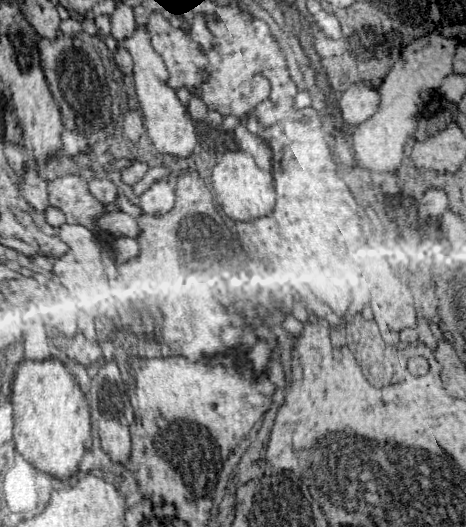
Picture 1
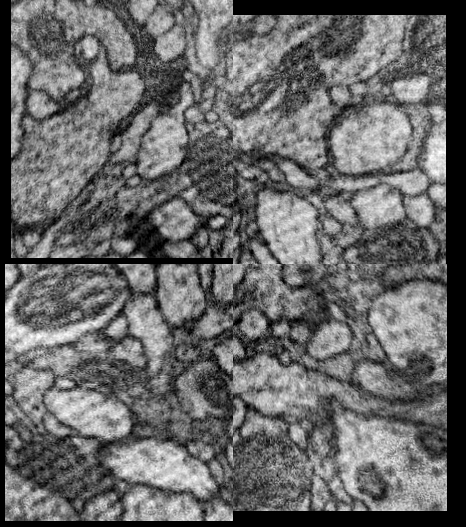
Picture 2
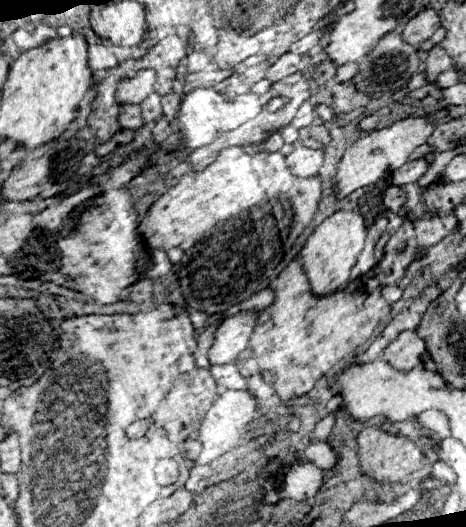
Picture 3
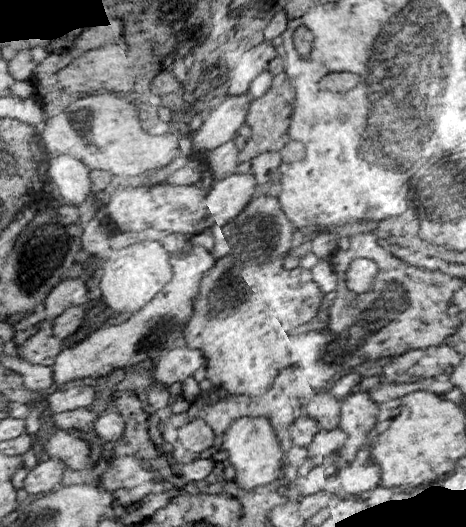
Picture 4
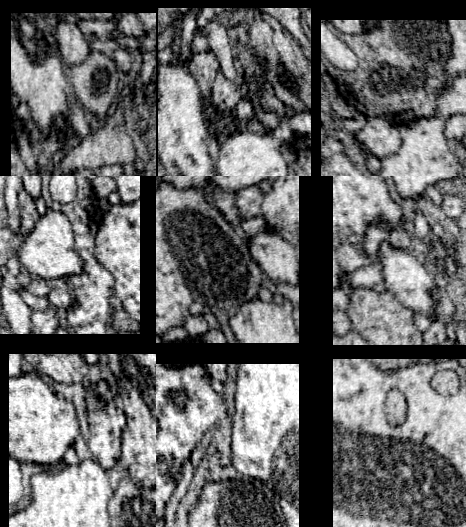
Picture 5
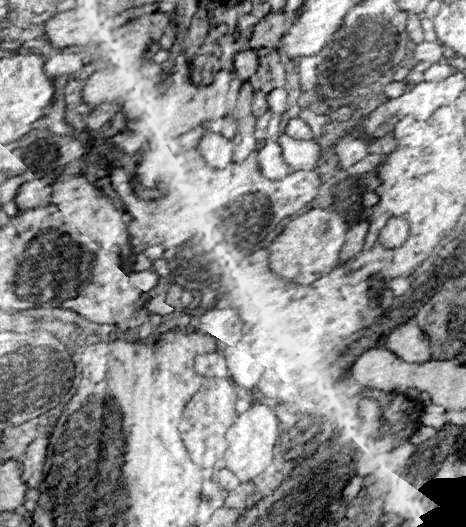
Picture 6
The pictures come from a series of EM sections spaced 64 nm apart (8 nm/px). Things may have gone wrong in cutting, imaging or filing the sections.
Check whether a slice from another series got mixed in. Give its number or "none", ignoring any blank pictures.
2

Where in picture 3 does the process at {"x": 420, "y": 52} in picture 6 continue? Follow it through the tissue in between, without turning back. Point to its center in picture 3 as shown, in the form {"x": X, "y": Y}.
{"x": 447, "y": 78}

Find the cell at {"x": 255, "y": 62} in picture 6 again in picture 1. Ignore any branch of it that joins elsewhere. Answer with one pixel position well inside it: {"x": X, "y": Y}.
{"x": 55, "y": 218}

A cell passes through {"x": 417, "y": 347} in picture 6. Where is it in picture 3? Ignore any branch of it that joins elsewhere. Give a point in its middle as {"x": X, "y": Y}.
{"x": 405, "y": 353}

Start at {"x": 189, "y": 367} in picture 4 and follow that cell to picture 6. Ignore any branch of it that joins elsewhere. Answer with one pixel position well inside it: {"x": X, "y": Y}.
{"x": 269, "y": 157}

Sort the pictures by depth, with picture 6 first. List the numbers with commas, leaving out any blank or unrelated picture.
6, 1, 3, 5, 4

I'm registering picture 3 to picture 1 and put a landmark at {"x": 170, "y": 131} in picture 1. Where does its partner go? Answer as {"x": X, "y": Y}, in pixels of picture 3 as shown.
{"x": 368, "y": 156}

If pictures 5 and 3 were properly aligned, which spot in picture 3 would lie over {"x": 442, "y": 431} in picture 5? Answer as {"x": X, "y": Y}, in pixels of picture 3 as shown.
{"x": 122, "y": 481}

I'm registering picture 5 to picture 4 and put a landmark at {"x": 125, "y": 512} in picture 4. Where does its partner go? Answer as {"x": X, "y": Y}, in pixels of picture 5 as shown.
{"x": 25, "y": 127}

